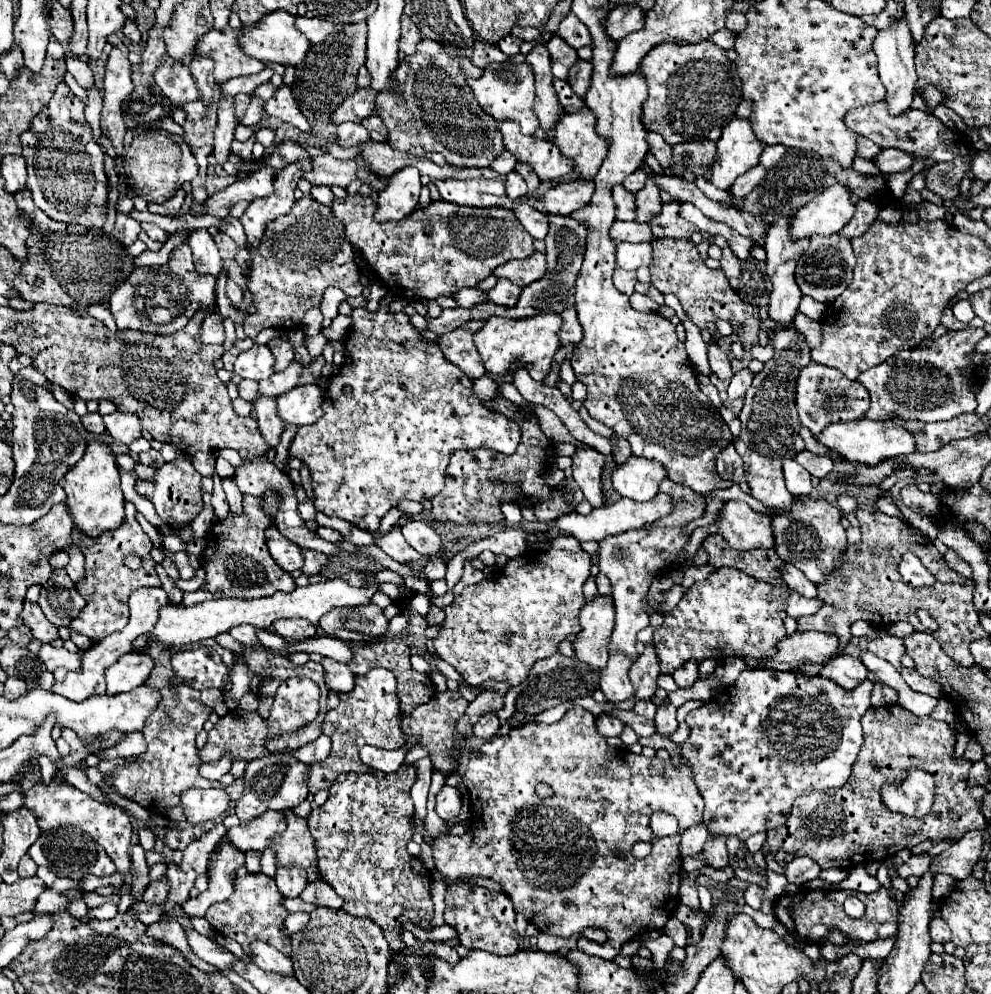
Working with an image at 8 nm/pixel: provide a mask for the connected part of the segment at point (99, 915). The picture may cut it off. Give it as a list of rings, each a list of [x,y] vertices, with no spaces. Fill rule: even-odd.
[[[103,903],[101,907],[91,909],[89,915],[95,919],[113,919],[117,915],[117,905],[115,903]]]

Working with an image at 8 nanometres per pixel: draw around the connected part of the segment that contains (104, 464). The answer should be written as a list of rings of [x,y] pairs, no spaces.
[[[89,441],[87,453],[79,459],[79,465],[63,477],[61,487],[67,493],[67,507],[75,521],[75,527],[87,533],[89,537],[97,537],[107,529],[115,529],[123,523],[123,493],[119,487],[119,465],[115,461],[115,453],[101,441]]]

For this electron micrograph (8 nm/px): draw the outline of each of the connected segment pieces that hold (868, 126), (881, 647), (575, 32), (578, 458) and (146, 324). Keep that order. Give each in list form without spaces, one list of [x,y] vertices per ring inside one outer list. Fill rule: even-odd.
[[[881,101],[881,103],[875,103],[875,105],[849,109],[847,115],[843,117],[843,121],[851,131],[855,131],[861,137],[871,139],[881,149],[891,149],[893,147],[893,149],[901,149],[901,151],[907,151],[907,153],[917,155],[917,157],[929,157],[933,161],[943,161],[943,159],[949,159],[949,157],[953,159],[953,143],[945,143],[941,139],[941,135],[947,127],[931,113],[911,109],[903,115],[891,117],[887,113],[887,105]]]
[[[881,635],[881,637],[873,639],[873,641],[869,641],[869,651],[873,655],[877,655],[877,657],[883,657],[891,665],[895,665],[895,669],[899,669],[905,647],[903,647],[903,639],[899,639],[899,637]]]
[[[569,13],[569,15],[561,21],[557,35],[559,35],[567,45],[571,45],[573,49],[579,49],[579,47],[583,47],[583,45],[591,45],[591,35],[589,35],[587,27],[585,27],[573,13]]]
[[[577,447],[577,453],[573,455],[573,479],[593,507],[605,505],[605,495],[601,489],[603,465],[605,457],[599,451],[591,447]]]
[[[187,243],[179,245],[171,259],[161,267],[137,267],[131,277],[111,295],[109,309],[115,317],[119,331],[139,331],[153,335],[171,335],[187,325],[187,321],[195,315],[199,305],[209,309],[207,321],[203,323],[198,341],[203,344],[223,344],[225,330],[221,323],[219,309],[215,305],[215,279],[209,275],[195,273],[191,249]]]

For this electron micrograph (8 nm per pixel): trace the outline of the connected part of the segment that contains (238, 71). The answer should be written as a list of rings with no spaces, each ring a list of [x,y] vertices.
[[[225,27],[225,31],[211,29],[197,43],[199,55],[209,55],[215,61],[215,81],[227,81],[239,75],[255,75],[267,65],[255,57],[247,57],[239,45],[239,29]]]

